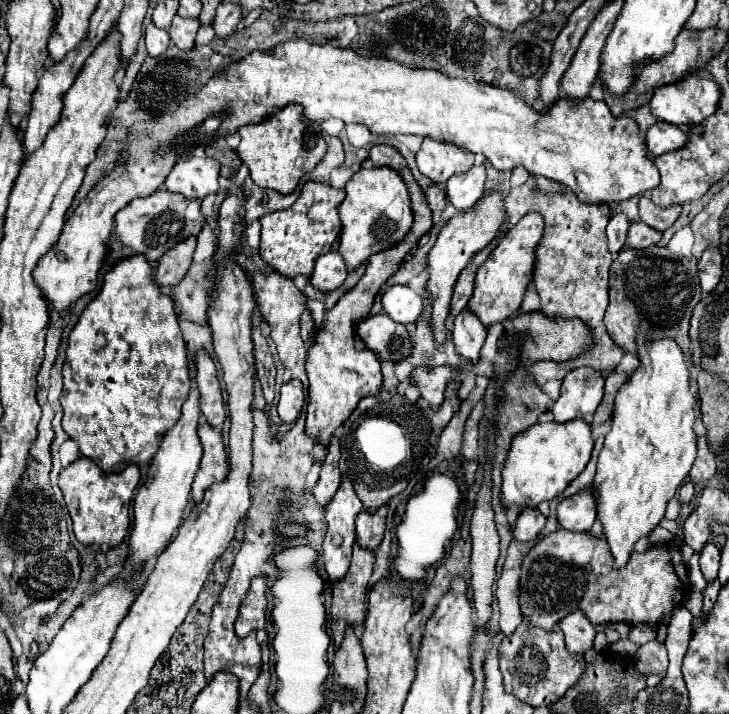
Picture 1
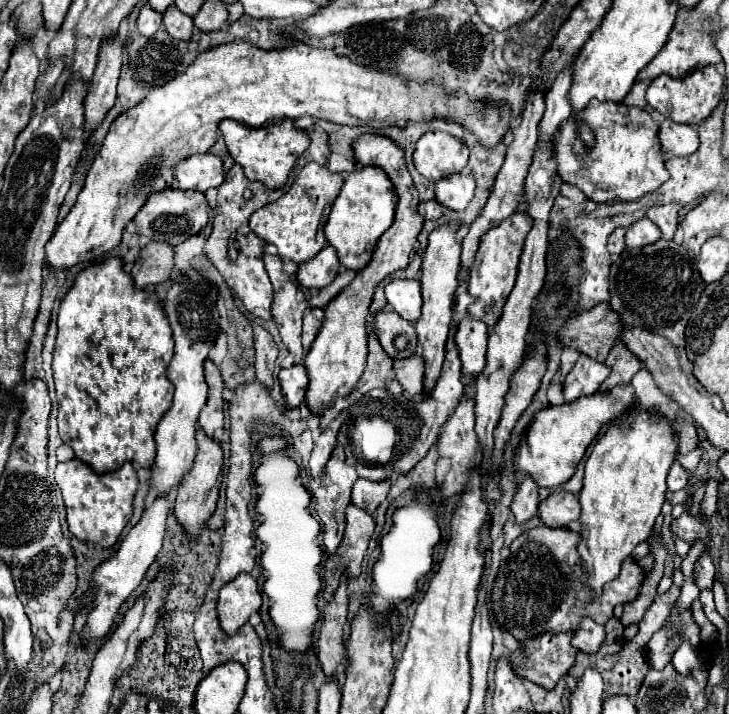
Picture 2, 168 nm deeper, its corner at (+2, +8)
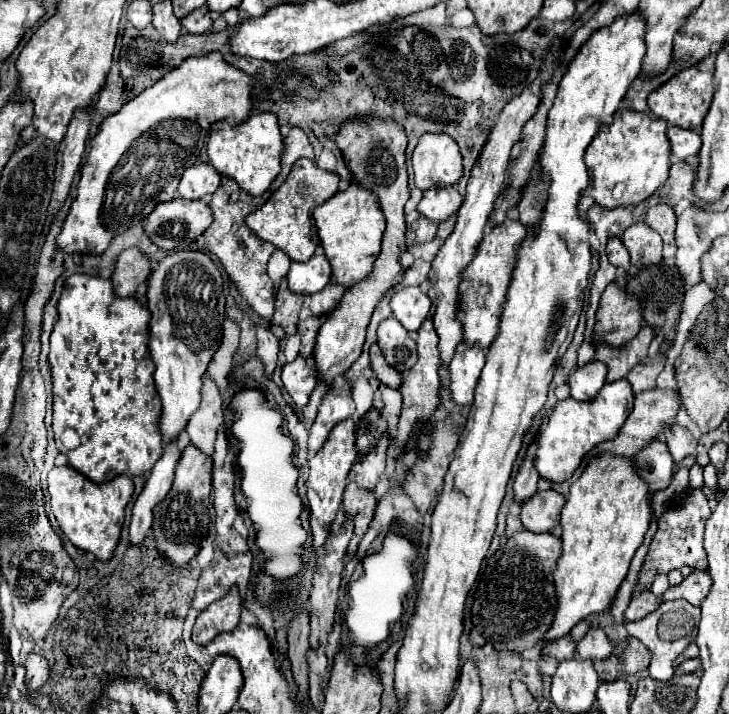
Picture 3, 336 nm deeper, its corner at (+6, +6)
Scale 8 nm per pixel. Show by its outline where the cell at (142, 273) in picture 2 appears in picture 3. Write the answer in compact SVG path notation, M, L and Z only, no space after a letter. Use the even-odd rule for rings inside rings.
M127 248L119 254L113 272L115 292L121 296L135 296L137 286L147 282L151 274L151 262L139 248Z

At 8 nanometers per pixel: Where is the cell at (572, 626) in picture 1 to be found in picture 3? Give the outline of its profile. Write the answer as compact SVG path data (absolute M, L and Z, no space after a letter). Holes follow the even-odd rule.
M589 628L585 638L577 644L577 654L583 660L603 660L613 652L613 642L605 636L601 628Z

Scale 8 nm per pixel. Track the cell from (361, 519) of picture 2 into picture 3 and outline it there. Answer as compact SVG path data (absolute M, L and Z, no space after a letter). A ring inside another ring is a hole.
M347 484L345 494L343 494L343 516L347 520L353 520L353 524L355 524L355 534L349 544L349 554L357 552L357 546L359 546L361 538L365 536L369 522L373 520L375 506L377 506L375 492L361 490L355 484Z

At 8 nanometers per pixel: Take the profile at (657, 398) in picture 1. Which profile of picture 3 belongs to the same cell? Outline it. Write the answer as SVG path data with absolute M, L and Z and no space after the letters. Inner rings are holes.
M603 452L589 460L581 478L571 486L571 494L561 512L563 526L563 556L557 562L555 570L555 586L557 586L557 612L553 626L545 634L545 640L561 638L569 634L569 630L583 618L595 612L603 612L611 606L611 598L615 596L619 584L625 580L629 564L637 548L643 544L645 532L649 530L653 510L649 500L649 484L637 474L635 460L631 456L617 456Z

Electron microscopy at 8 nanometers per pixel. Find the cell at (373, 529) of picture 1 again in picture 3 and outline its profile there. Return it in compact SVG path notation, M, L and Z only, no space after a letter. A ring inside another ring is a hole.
M381 438L377 448L371 450L361 462L357 462L349 472L349 482L361 486L363 490L375 490L379 478L385 472L385 450L387 438Z

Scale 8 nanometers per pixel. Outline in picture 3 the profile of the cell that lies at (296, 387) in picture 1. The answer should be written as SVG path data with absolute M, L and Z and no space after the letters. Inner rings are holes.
M297 358L283 366L281 380L285 390L295 402L295 408L303 408L309 402L309 394L317 386L317 370L315 364L307 358Z

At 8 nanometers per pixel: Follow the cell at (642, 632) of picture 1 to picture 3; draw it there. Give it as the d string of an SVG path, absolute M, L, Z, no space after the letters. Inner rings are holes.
M649 588L637 592L633 598L631 598L631 604L629 608L625 610L625 620L631 622L631 620L639 620L643 616L647 616L649 612L653 612L657 608L657 598L653 596L653 592Z

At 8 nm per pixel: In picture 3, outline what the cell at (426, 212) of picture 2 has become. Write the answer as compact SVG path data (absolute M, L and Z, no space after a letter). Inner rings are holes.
M419 216L419 218L413 222L413 230L415 230L415 240L421 242L421 244L425 244L425 242L433 240L433 236L435 236L435 232L437 232L437 224L435 224L435 222L429 222L427 218L421 218L421 216Z

